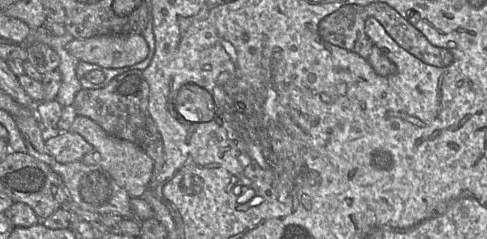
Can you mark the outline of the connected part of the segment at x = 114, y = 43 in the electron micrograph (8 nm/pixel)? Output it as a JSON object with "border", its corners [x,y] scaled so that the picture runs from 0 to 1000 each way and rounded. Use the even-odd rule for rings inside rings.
{"border":[[[228,142],[152,159],[140,180],[140,213],[162,255],[240,289],[298,251],[306,197],[290,142]]]}

